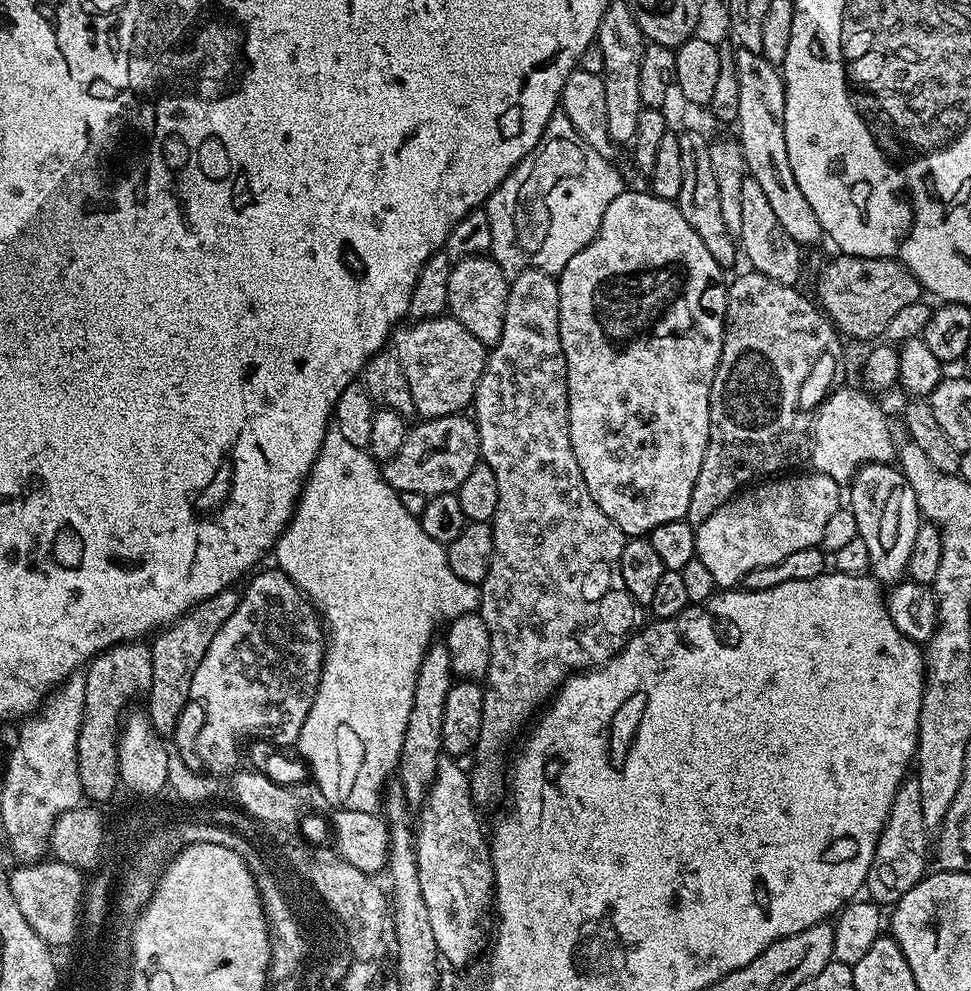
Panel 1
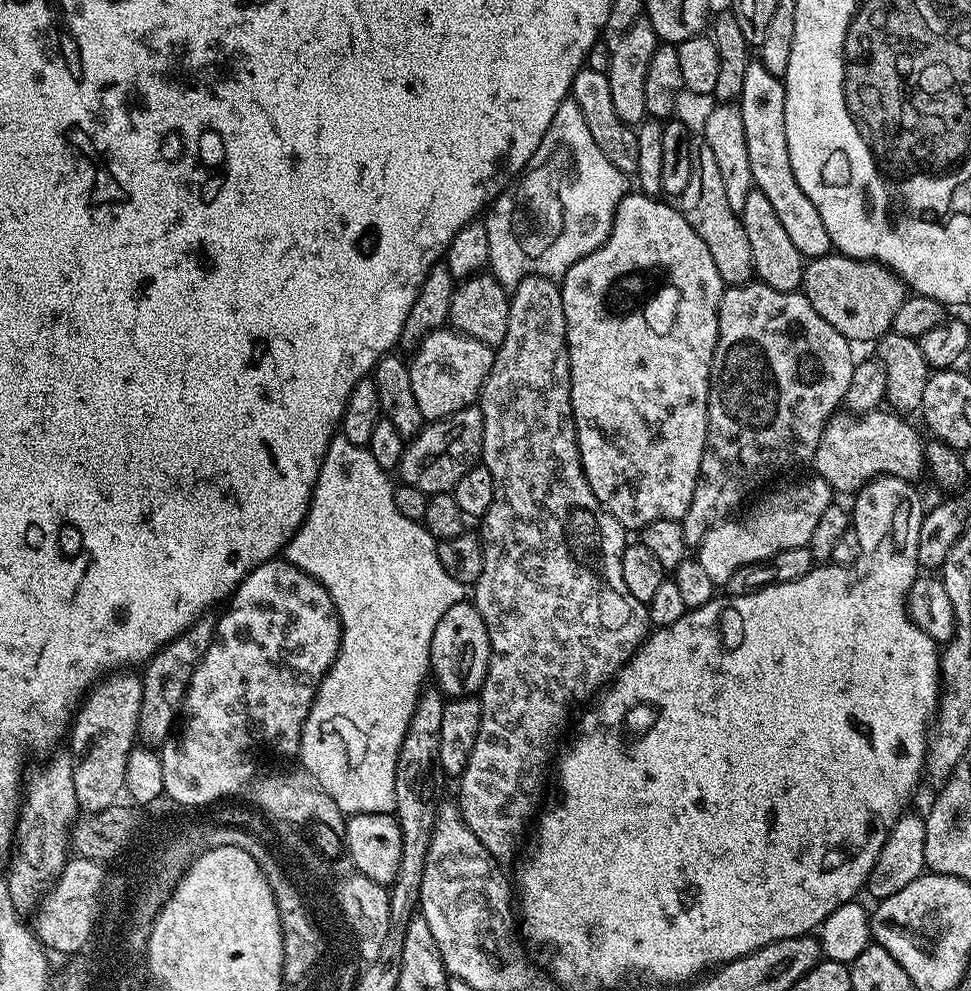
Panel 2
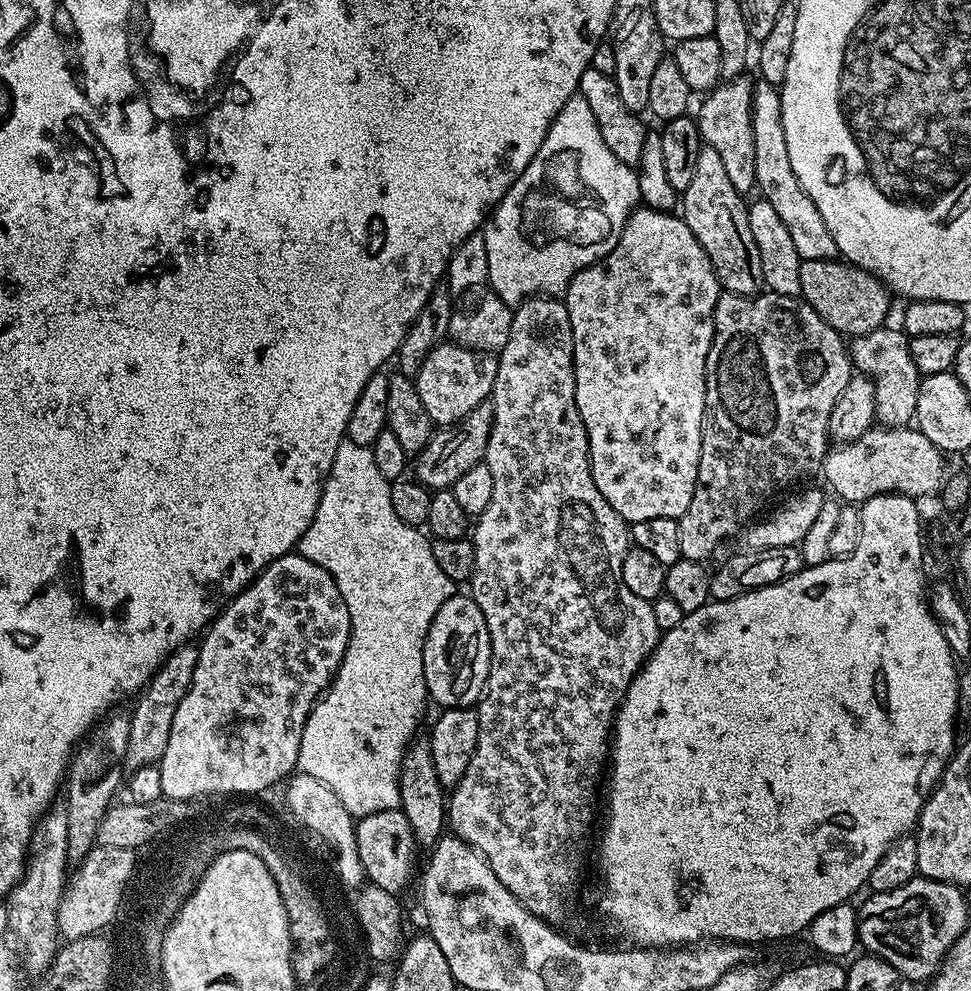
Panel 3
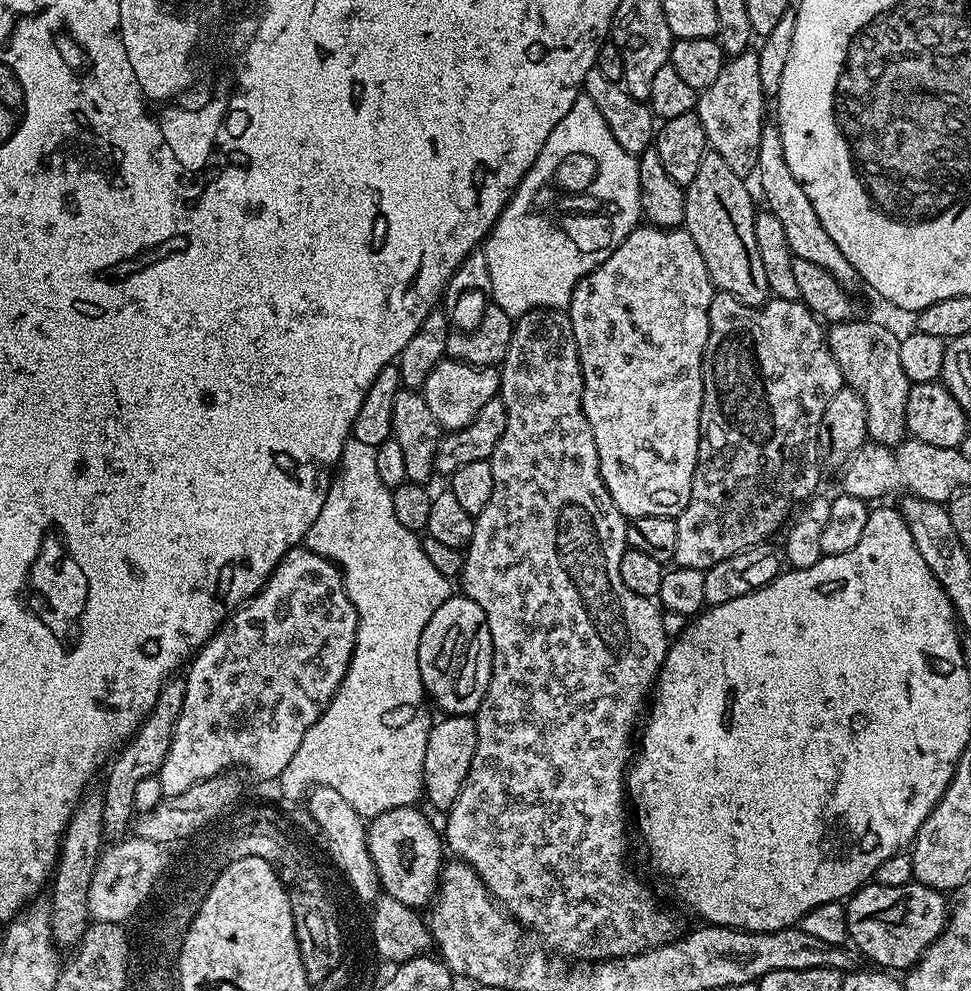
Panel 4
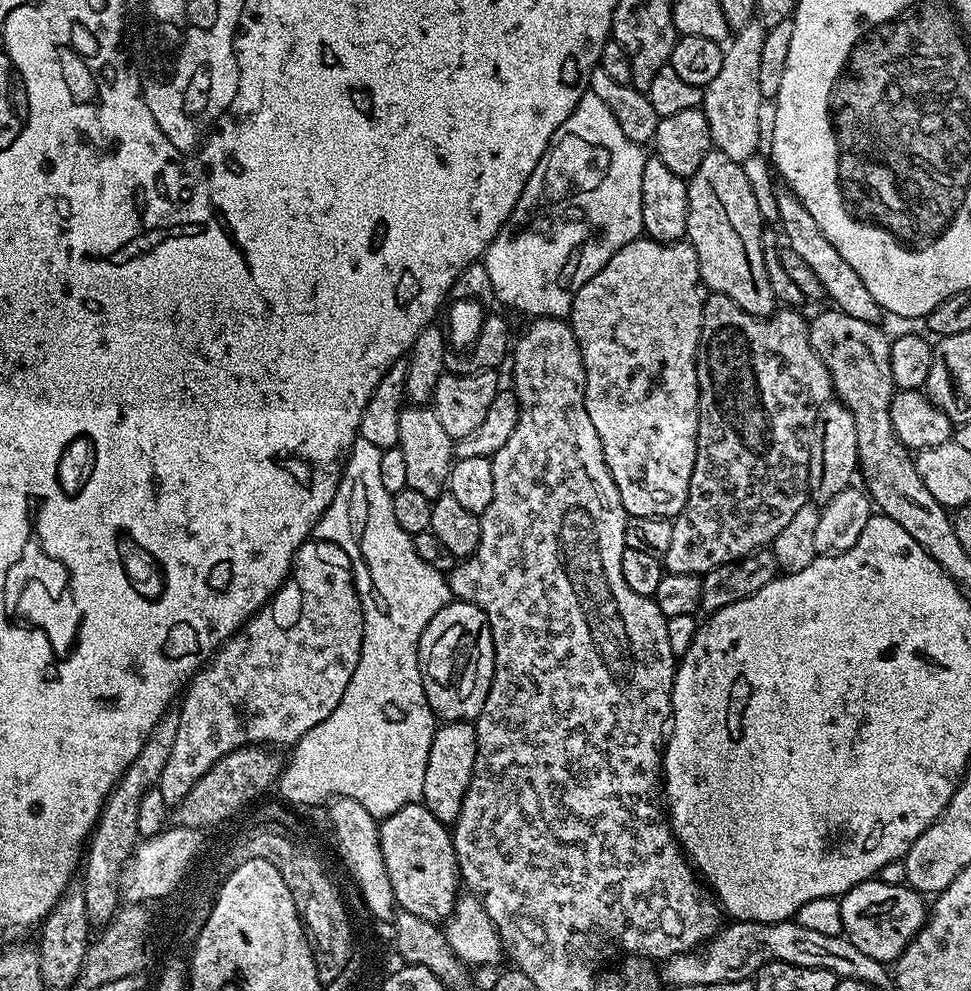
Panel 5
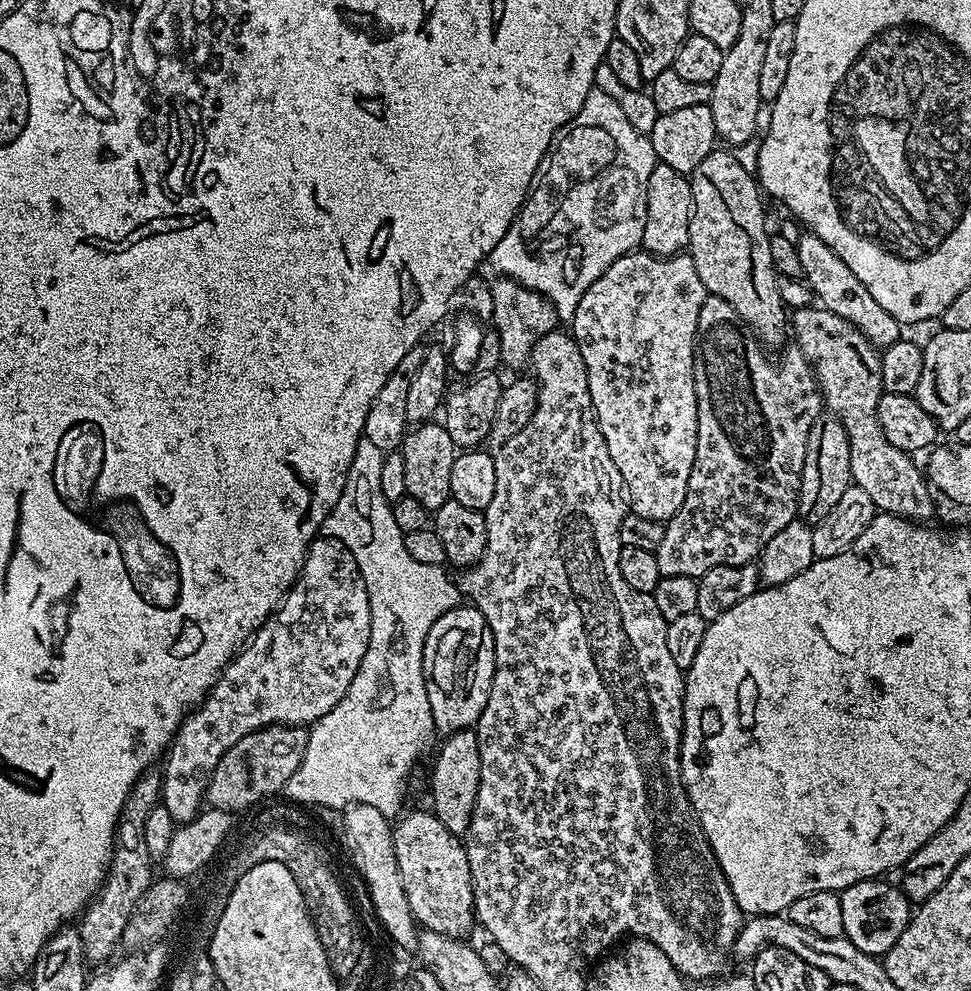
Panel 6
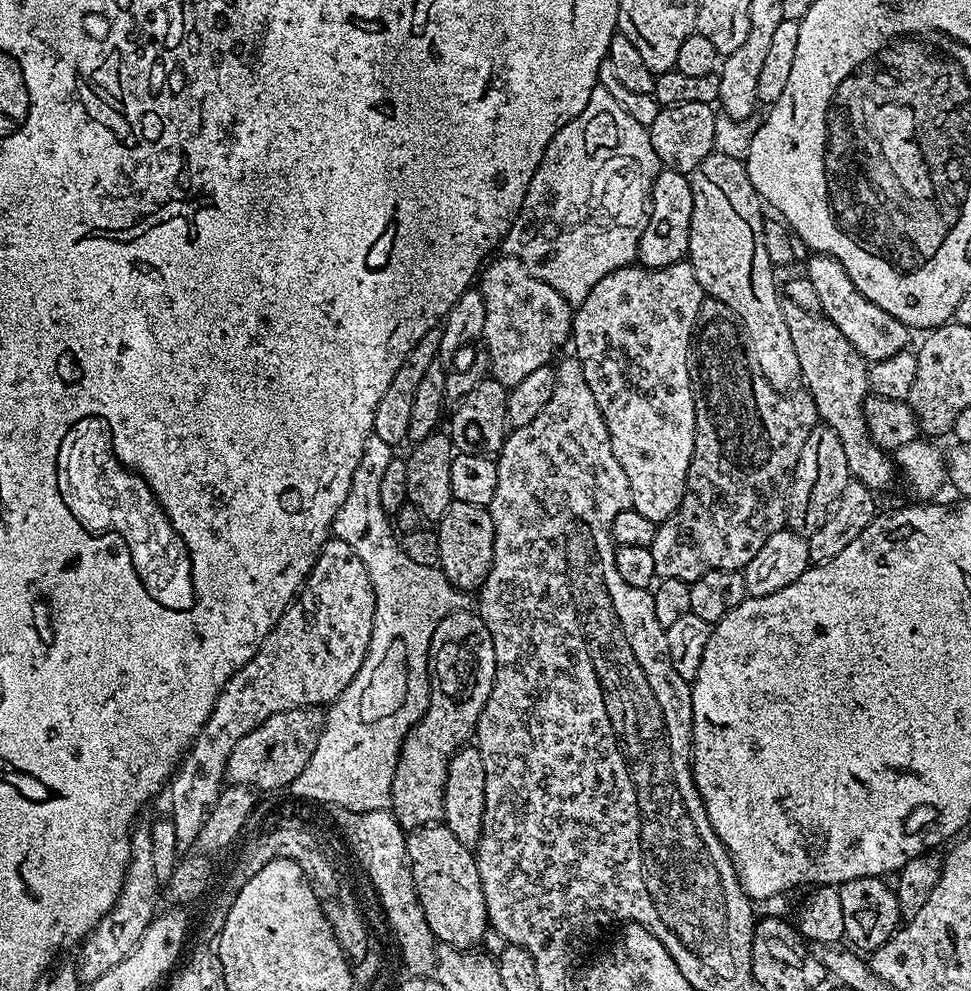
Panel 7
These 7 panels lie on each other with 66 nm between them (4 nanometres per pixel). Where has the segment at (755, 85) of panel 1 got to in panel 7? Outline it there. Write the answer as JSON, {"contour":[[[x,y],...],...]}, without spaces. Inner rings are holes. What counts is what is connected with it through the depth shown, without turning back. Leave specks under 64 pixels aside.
{"contour":[[[812,254],[809,257],[806,279],[814,282],[820,312],[830,322],[834,322],[834,326],[838,326],[838,330],[842,330],[846,338],[850,338],[850,346],[854,346],[859,356],[863,356],[869,362],[882,358],[894,358],[894,354],[903,352],[909,347],[908,325],[886,314],[882,306],[874,306],[874,302],[870,302],[866,294],[862,294],[862,290],[854,286],[854,282],[850,282],[850,274],[846,274],[842,262],[838,262],[832,256],[819,254]]]}

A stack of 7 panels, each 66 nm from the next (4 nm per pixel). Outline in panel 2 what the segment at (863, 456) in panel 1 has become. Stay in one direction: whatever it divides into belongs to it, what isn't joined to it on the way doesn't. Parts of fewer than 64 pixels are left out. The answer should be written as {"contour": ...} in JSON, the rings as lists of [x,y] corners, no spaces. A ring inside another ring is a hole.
{"contour":[[[877,410],[863,414],[837,414],[824,426],[824,433],[816,451],[814,461],[815,475],[832,487],[833,493],[849,492],[855,494],[878,476],[897,476],[903,480],[915,481],[916,475],[925,471],[925,441],[907,424],[903,415],[895,411]]]}

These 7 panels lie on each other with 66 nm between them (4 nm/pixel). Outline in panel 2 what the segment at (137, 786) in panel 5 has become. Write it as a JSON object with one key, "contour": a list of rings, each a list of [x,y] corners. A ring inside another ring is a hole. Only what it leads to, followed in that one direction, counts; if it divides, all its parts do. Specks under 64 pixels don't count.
{"contour":[[[212,614],[199,616],[189,628],[178,638],[164,644],[153,654],[142,668],[142,710],[138,710],[138,736],[145,745],[163,746],[169,743],[168,736],[178,724],[182,712],[184,695],[192,681],[192,675],[200,659],[206,654],[210,642],[216,636],[217,617]]]}

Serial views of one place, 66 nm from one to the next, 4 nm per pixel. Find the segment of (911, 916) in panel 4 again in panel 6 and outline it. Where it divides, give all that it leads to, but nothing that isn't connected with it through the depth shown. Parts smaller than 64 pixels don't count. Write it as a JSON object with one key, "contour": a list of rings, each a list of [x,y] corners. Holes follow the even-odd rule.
{"contour":[[[883,879],[863,880],[839,893],[842,906],[843,935],[866,954],[883,957],[898,942],[910,919],[910,901],[899,887]]]}

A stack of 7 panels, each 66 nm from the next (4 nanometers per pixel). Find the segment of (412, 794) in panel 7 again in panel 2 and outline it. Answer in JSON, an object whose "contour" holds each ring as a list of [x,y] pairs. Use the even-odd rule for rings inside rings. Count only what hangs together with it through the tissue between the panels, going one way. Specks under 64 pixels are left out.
{"contour":[[[461,602],[450,606],[450,610],[446,610],[446,614],[442,614],[438,626],[434,626],[434,638],[430,642],[430,658],[432,659],[430,672],[433,677],[436,675],[435,683],[445,697],[459,698],[479,693],[488,673],[489,651],[486,622],[482,622],[482,614],[478,614],[475,603]]]}

